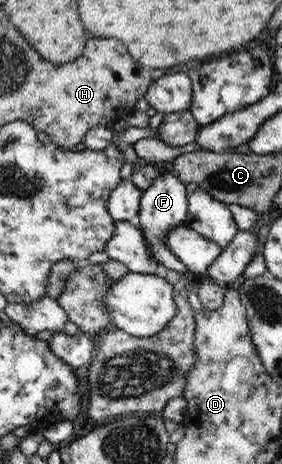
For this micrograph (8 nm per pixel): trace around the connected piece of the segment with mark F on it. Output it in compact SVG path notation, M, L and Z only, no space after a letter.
M159 169L158 174L152 180L150 186L141 191L141 198L139 199L138 212L138 227L142 231L142 237L154 257L154 261L158 263L159 269L173 270L182 275L186 272L186 266L180 262L166 246L164 246L164 235L166 231L182 224L186 219L187 214L187 197L185 193L185 184L183 184L174 174Z

